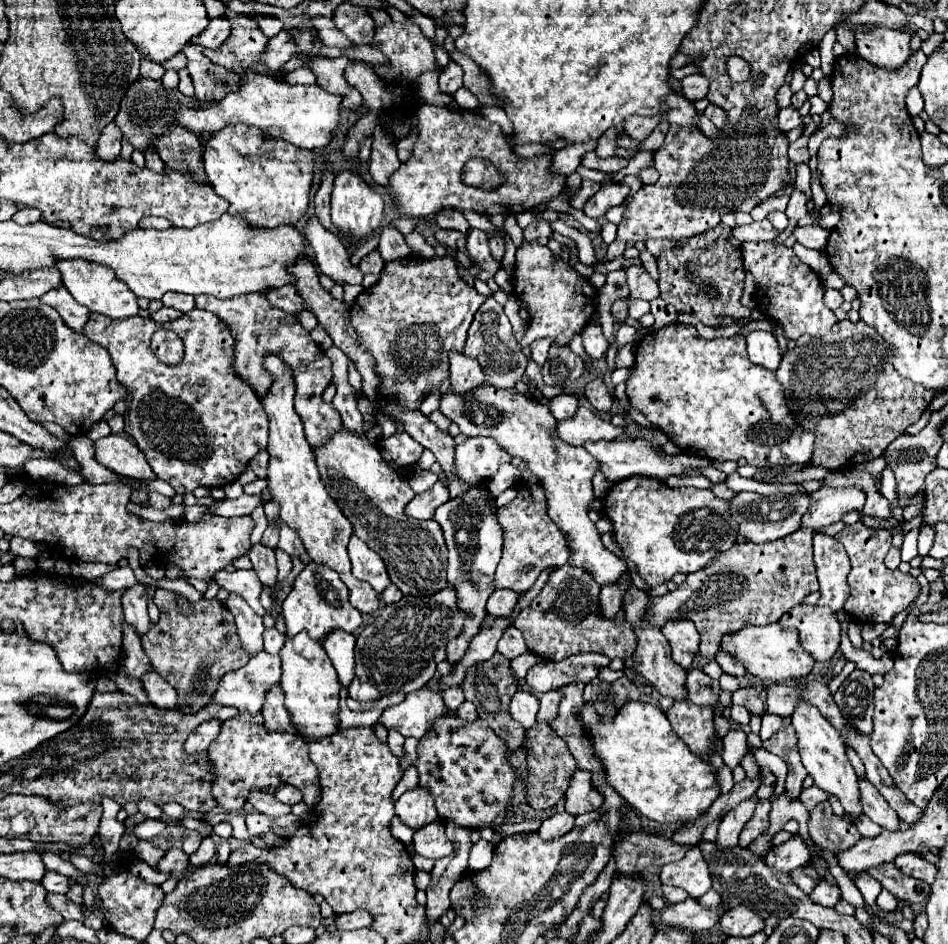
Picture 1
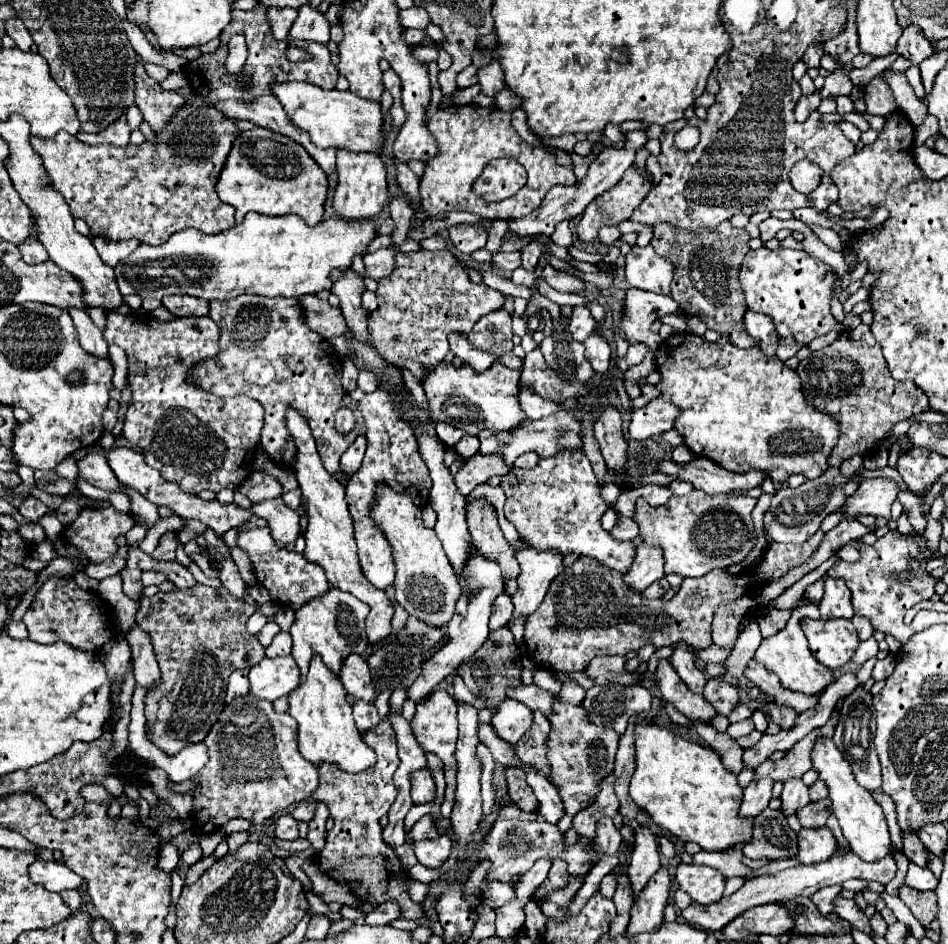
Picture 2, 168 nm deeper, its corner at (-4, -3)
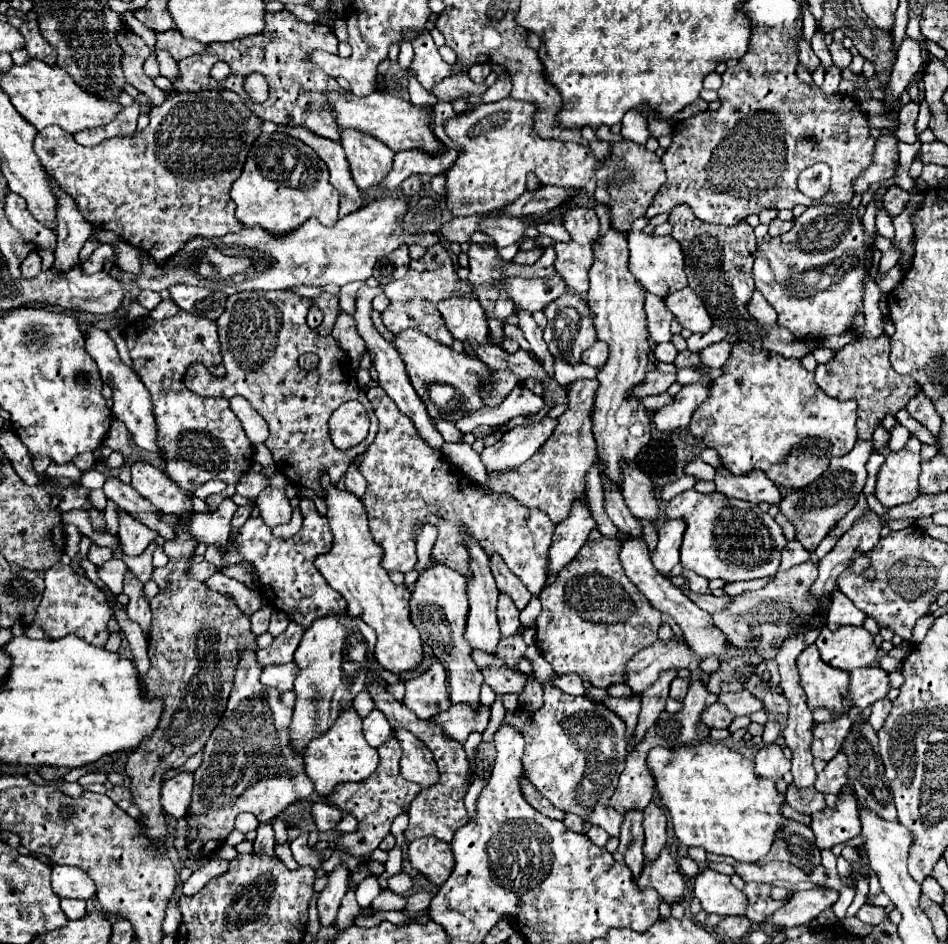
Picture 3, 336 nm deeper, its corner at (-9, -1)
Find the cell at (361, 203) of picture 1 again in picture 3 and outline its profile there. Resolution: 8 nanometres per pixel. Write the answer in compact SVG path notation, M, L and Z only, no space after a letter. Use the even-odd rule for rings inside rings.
M352 128L342 132L342 148L350 162L352 178L360 190L380 184L392 168L394 152L364 132L354 132Z

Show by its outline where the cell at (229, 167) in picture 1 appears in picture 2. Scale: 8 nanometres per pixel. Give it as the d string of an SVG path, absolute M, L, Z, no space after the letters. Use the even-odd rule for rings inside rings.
M251 128L235 138L215 190L225 204L235 206L235 222L241 222L243 216L253 210L267 216L297 214L315 226L323 218L327 174L319 170L319 164L315 164L299 142L267 128Z

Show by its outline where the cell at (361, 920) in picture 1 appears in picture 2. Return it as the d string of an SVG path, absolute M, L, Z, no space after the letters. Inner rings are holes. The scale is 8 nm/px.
M385 902L365 916L365 924L369 924L369 926L389 924L395 918L399 918L399 906L395 906L395 902Z

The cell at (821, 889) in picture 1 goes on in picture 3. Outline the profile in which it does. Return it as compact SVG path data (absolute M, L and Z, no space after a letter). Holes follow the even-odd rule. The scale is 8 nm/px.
M864 904L864 906L858 910L856 918L862 920L862 922L866 922L866 924L878 926L878 924L882 924L884 920L888 920L888 914L886 914L886 908L878 908L878 906Z

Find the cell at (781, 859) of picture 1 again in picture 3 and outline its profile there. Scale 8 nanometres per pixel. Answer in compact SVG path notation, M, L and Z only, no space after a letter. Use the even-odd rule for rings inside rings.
M838 794L836 808L824 808L812 814L812 832L820 850L844 844L860 834L858 804L852 794Z

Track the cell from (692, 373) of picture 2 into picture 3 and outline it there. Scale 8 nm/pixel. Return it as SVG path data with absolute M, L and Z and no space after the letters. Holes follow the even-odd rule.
M738 342L732 346L732 356L722 368L722 378L710 386L710 396L702 402L692 420L690 432L702 438L708 448L718 450L722 464L728 472L742 476L754 470L766 472L776 484L790 490L800 490L812 484L828 470L832 456L848 454L856 440L856 400L836 400L824 394L824 390L812 382L814 374L808 372L800 360L782 358L768 350L756 350L750 344Z

